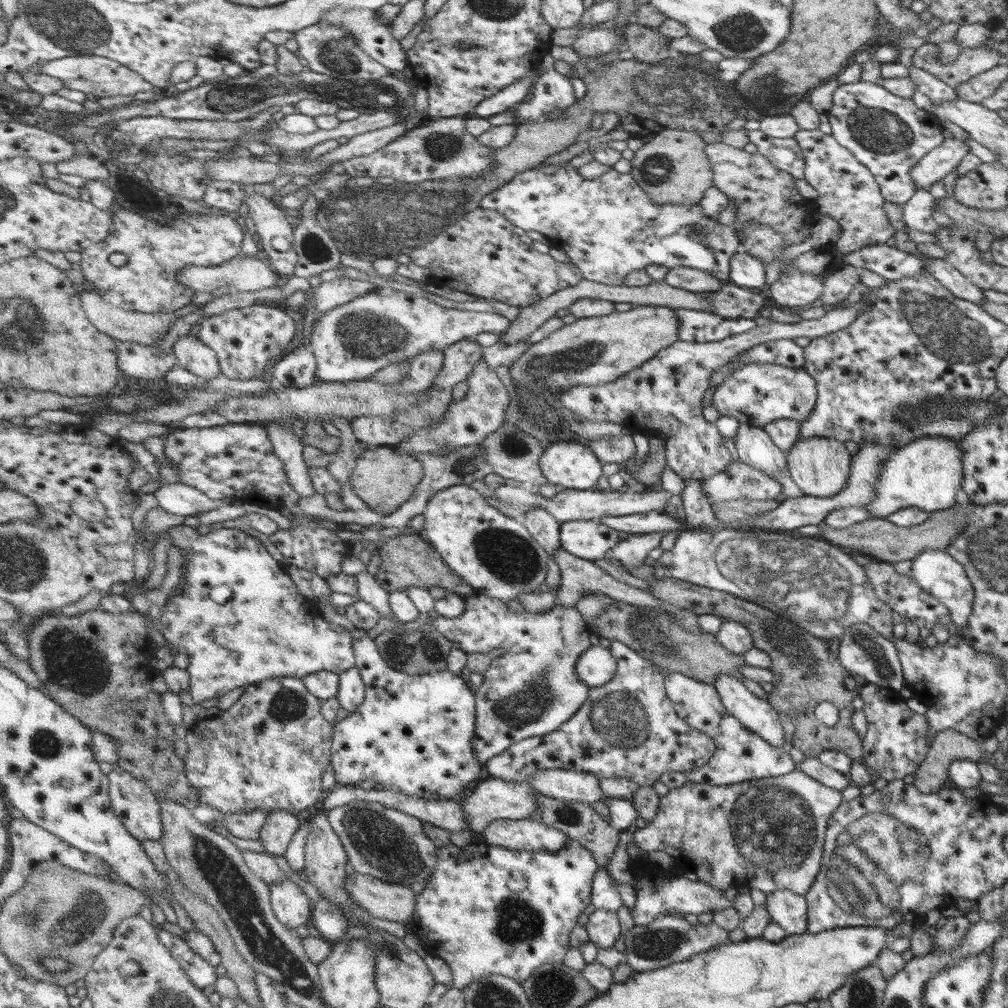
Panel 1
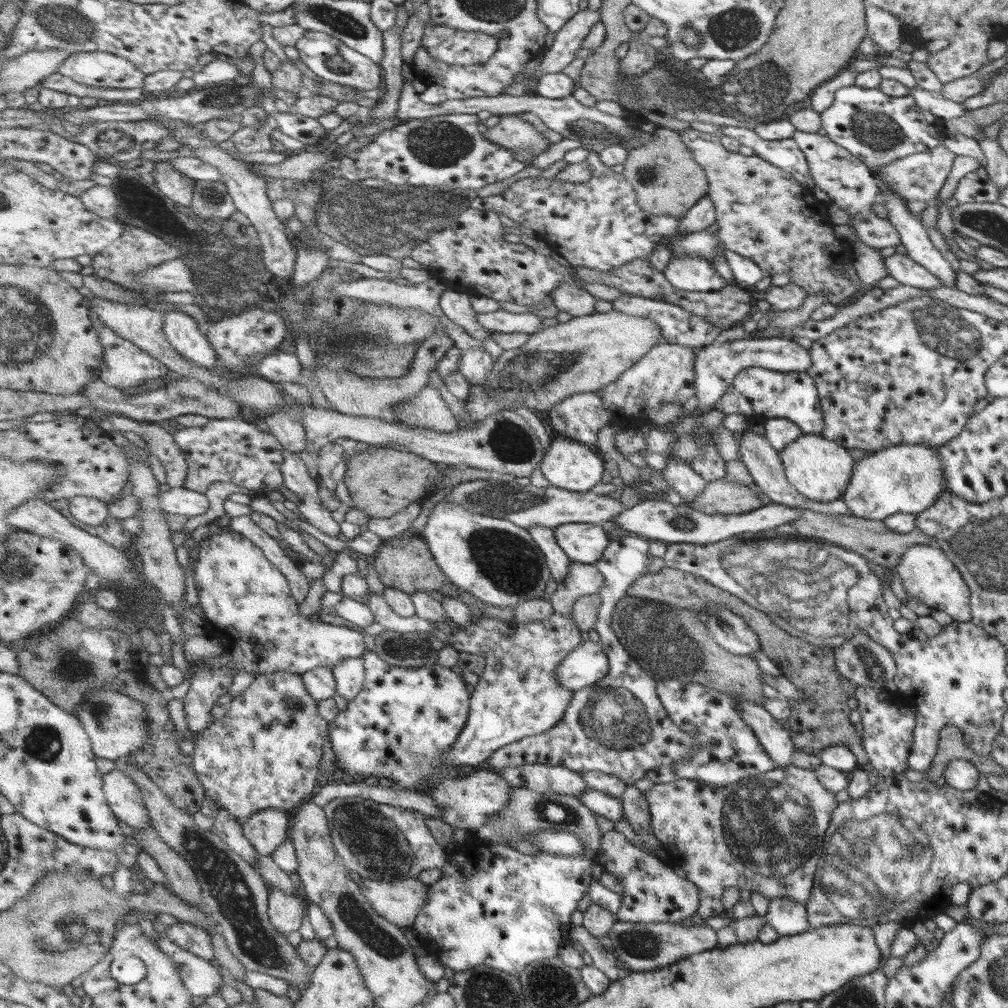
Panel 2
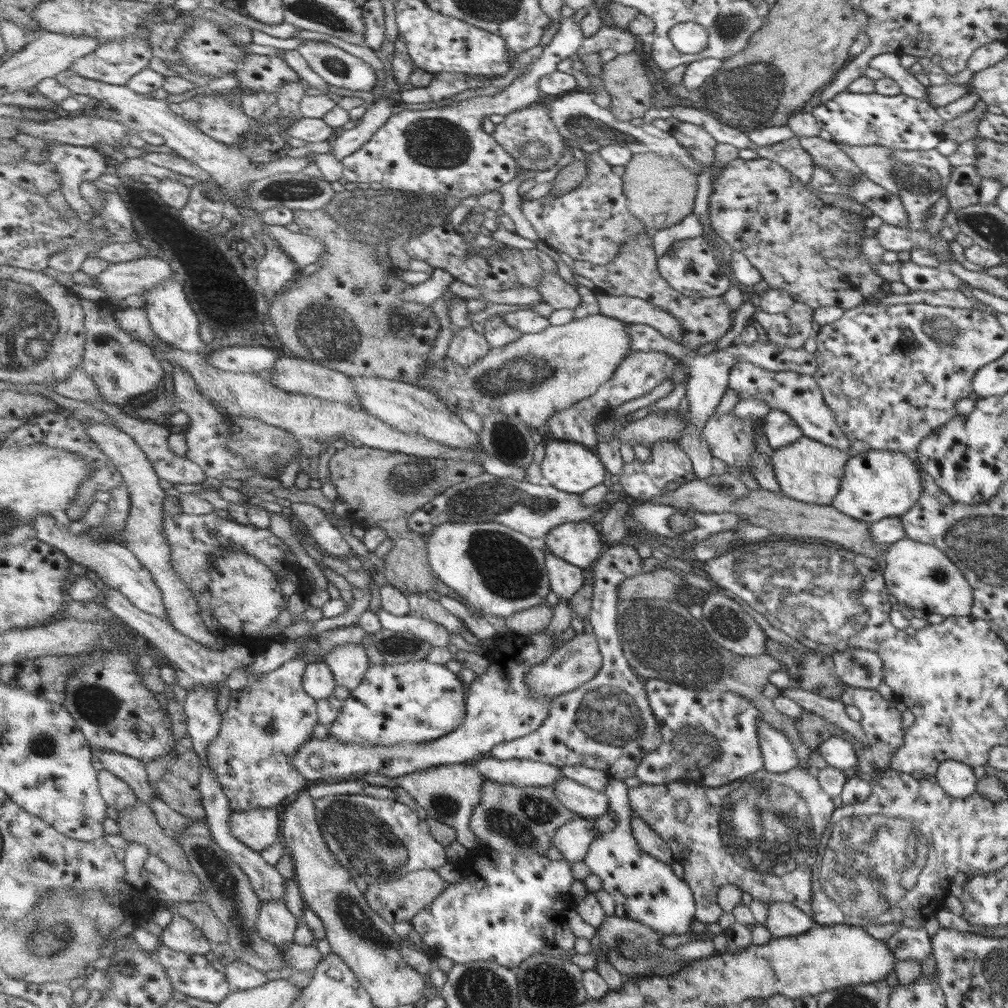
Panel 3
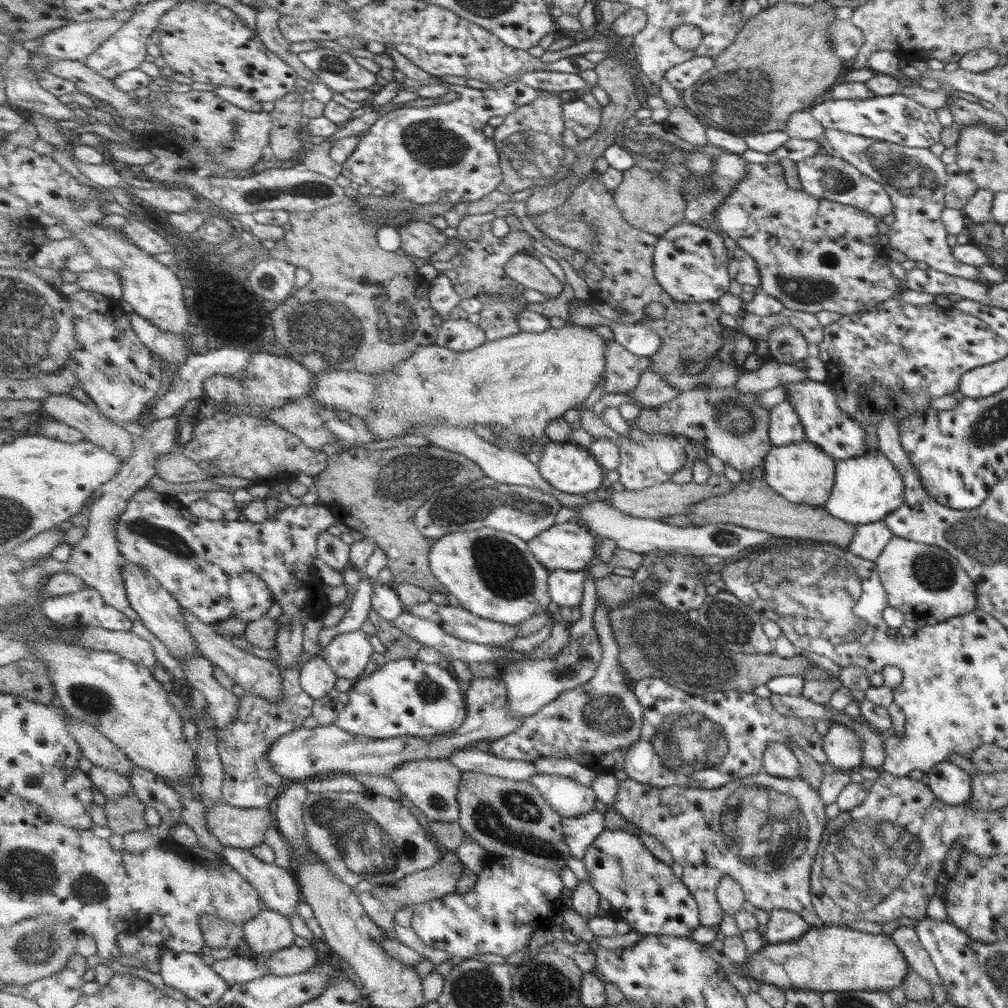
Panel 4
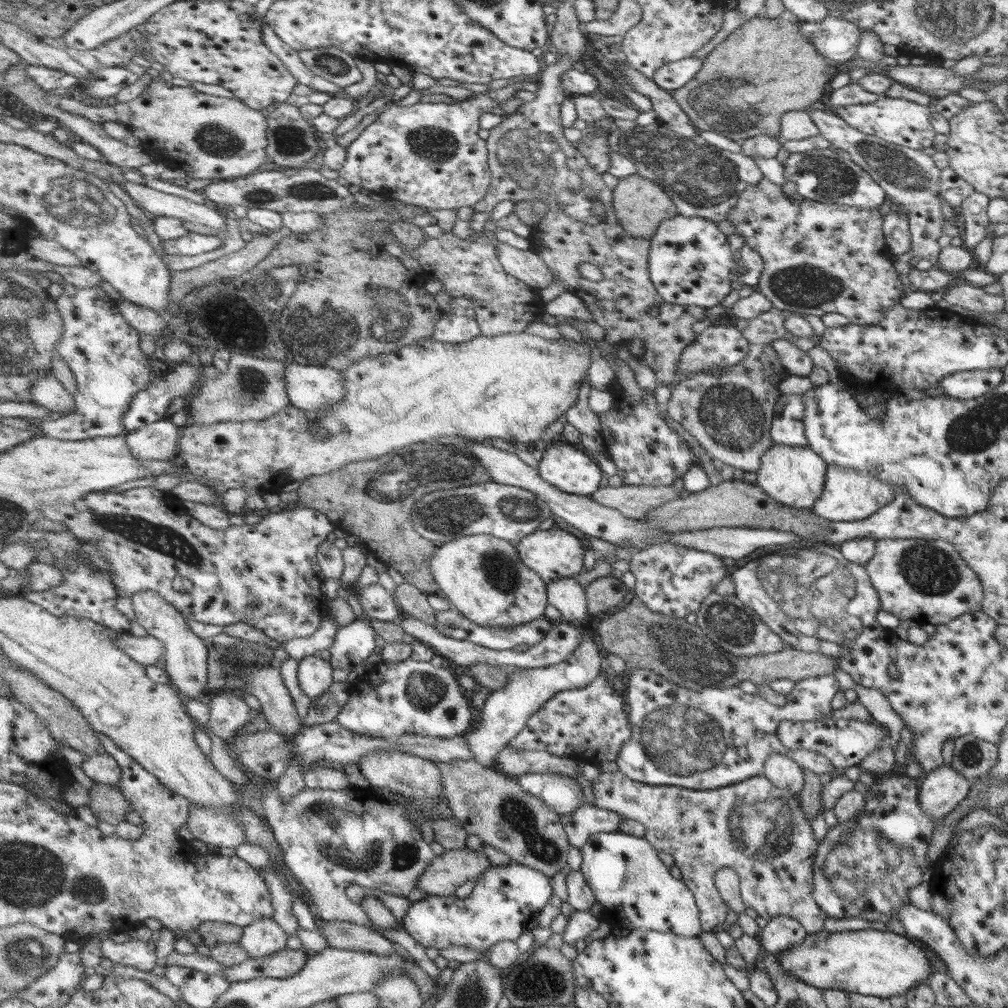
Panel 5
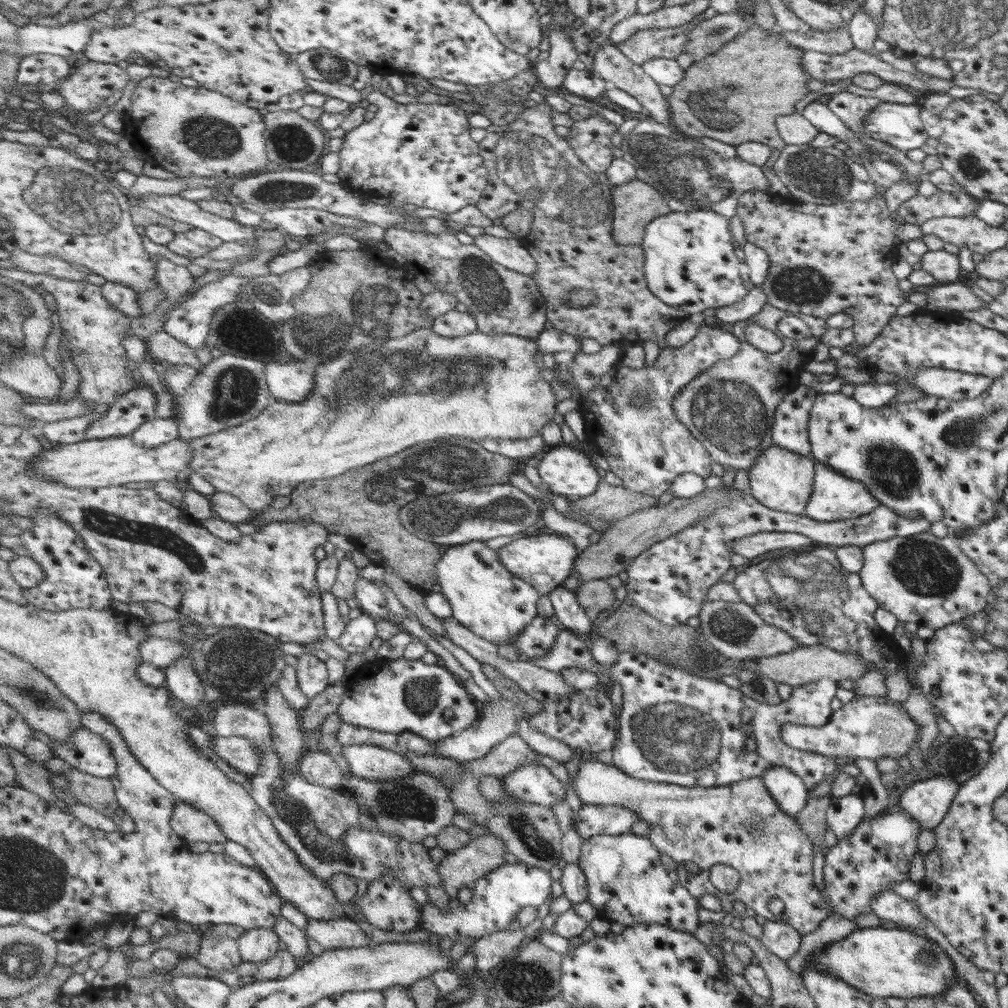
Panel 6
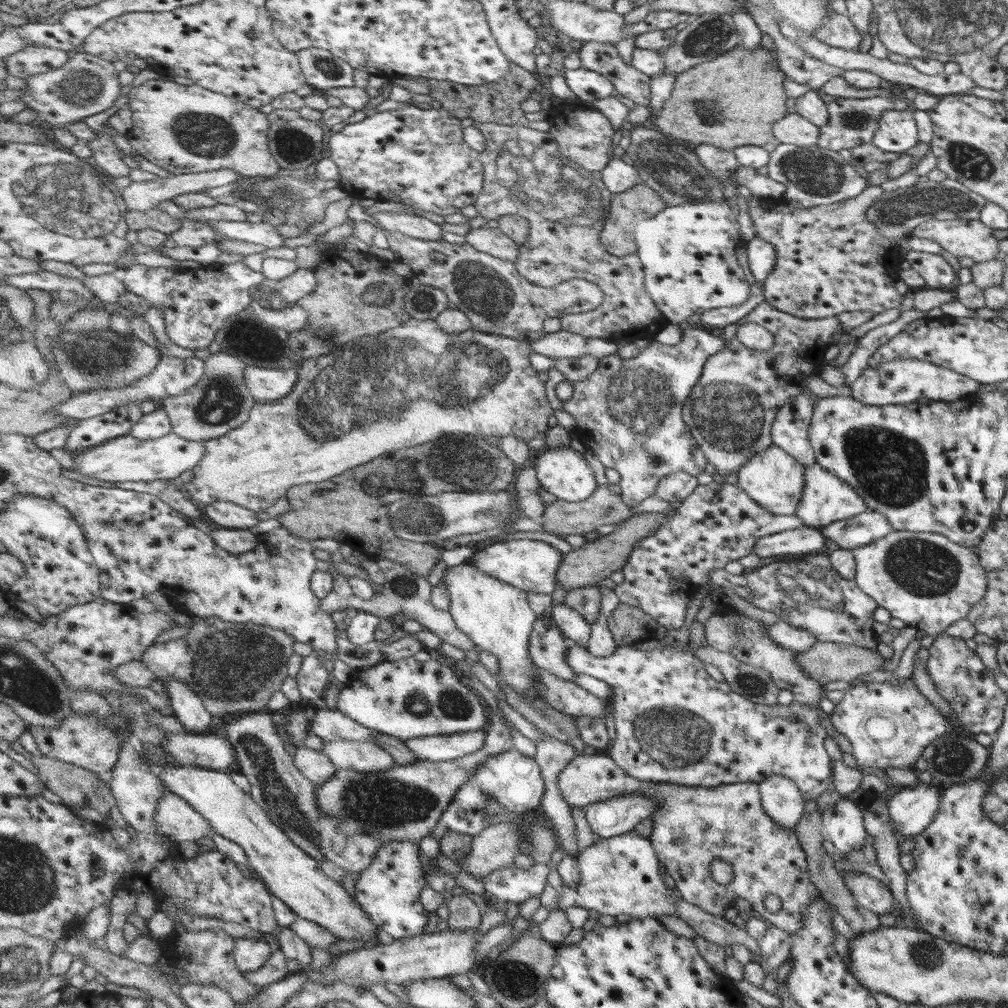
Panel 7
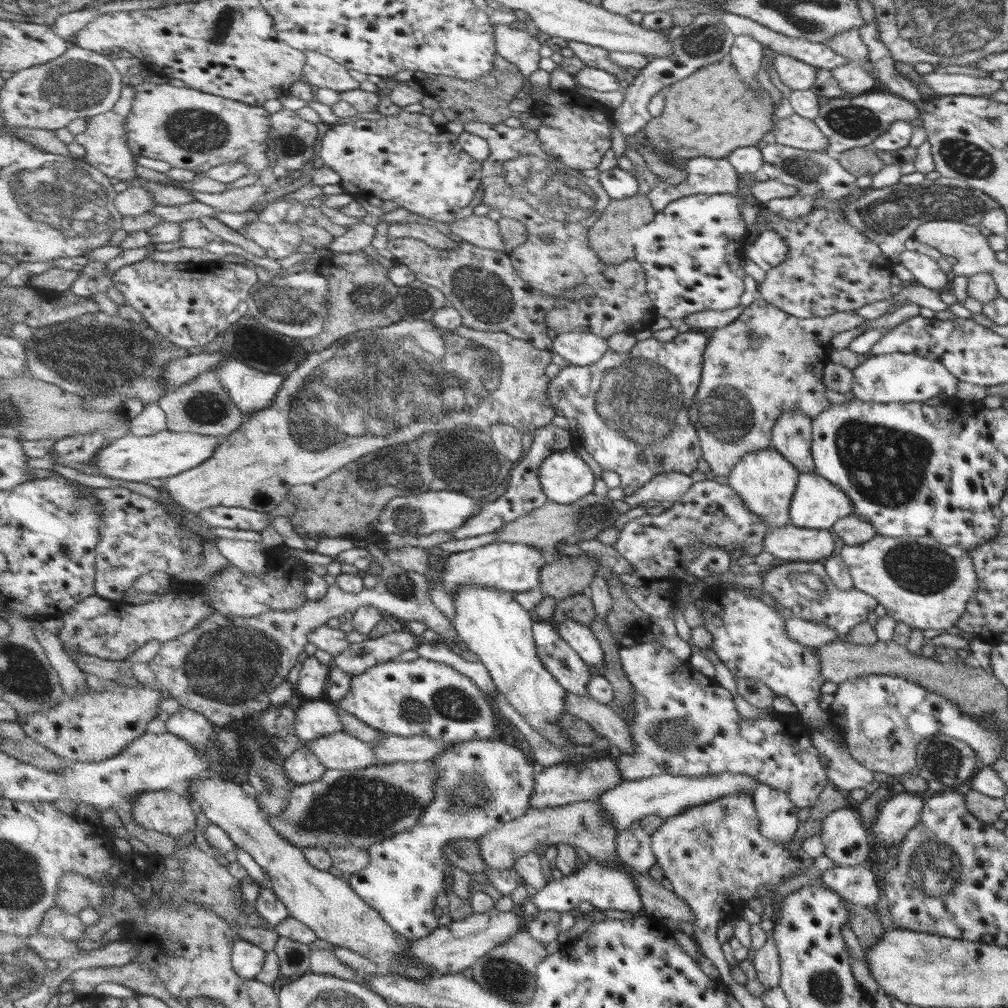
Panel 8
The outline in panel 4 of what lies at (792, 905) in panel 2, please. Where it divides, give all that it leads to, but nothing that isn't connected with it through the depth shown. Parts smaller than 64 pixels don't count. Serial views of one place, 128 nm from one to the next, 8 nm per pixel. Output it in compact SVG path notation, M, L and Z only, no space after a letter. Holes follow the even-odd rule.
M785 909L768 912L768 922L761 928L761 936L768 944L793 942L807 930L808 924L795 912Z

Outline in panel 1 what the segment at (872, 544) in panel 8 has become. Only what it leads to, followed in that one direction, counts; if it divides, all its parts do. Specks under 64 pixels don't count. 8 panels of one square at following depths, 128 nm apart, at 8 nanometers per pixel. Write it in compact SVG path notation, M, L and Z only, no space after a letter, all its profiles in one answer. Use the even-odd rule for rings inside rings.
M925 549L919 552L919 555L911 559L908 576L915 580L915 584L921 590L931 594L937 602L941 602L947 608L953 624L958 628L965 624L973 606L973 588L962 566L957 564L944 550Z

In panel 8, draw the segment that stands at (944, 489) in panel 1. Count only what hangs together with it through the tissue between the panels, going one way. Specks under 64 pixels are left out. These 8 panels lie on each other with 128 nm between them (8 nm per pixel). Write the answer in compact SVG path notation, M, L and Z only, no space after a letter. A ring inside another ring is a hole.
M815 470L811 472L799 472L795 490L791 501L789 501L789 524L797 528L811 528L825 530L829 528L835 520L849 516L853 511L851 502L847 500L843 492L821 478Z

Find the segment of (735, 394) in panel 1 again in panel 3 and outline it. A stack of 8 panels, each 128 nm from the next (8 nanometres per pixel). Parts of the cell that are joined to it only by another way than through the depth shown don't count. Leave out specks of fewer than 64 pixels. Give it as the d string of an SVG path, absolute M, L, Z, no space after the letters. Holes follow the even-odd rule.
M735 359L727 371L728 387L735 391L738 398L753 397L765 401L769 410L775 409L790 415L791 420L799 427L802 435L816 440L825 446L835 448L835 451L847 452L849 439L837 427L831 409L825 405L821 396L821 389L811 375L797 374L797 372L773 372L759 368L745 359Z

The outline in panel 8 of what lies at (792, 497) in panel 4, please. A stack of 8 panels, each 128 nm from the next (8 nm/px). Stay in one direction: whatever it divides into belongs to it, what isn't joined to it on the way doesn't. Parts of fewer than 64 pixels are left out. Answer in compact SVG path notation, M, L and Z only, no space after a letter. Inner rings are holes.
M773 448L743 456L726 477L727 486L734 489L745 508L765 524L767 531L789 524L789 501L795 490L798 472Z

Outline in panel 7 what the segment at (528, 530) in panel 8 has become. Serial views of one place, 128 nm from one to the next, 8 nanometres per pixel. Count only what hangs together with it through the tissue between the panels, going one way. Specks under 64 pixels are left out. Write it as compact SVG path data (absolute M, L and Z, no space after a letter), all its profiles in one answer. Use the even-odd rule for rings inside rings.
M601 486L589 499L583 502L567 502L556 499L546 507L542 523L543 531L549 534L577 534L584 535L586 532L596 531L603 524L619 524L635 514L631 513L631 506L627 506L621 498L621 494Z

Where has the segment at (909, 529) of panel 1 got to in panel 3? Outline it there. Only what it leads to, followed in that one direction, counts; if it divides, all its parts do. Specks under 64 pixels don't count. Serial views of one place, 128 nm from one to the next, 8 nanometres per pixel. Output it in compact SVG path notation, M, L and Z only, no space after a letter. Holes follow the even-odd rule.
M761 487L749 489L743 497L735 499L732 513L743 520L743 526L747 524L761 526L761 528L769 530L771 534L785 534L785 536L793 536L793 538L823 539L825 542L839 544L849 552L859 553L870 559L877 560L877 556L881 553L885 554L887 547L891 545L875 546L869 536L869 524L841 514L830 504L821 506L803 503L782 493L775 493Z

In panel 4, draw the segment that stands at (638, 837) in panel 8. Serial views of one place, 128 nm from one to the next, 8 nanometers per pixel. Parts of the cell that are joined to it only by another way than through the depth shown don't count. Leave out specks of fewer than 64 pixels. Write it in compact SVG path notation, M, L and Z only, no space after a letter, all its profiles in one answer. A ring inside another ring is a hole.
M604 830L583 859L591 874L593 888L611 902L612 913L629 922L633 931L643 935L689 937L699 928L699 905L694 893L673 874L671 865L659 860L629 830Z

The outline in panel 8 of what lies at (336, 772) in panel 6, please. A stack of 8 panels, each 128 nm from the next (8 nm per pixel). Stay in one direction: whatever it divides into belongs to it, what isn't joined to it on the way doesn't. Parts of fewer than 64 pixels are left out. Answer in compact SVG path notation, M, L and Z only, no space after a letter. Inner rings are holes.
M303 746L288 756L283 762L285 776L293 785L308 784L318 781L326 774L327 768L321 760L311 752L311 748Z

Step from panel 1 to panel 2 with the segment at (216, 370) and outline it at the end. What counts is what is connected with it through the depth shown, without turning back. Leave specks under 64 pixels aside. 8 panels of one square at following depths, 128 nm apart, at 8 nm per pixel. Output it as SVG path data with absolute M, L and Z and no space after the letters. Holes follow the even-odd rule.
M163 312L163 332L169 342L187 359L202 367L215 367L218 356L197 320L185 312Z

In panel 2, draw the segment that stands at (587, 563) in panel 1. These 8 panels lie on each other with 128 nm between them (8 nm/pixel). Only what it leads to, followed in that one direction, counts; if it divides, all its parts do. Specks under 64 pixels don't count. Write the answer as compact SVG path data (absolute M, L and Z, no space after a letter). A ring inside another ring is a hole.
M571 560L569 576L557 584L556 591L548 599L561 616L572 616L575 603L582 596L598 594L605 585L601 570L593 564L581 564Z

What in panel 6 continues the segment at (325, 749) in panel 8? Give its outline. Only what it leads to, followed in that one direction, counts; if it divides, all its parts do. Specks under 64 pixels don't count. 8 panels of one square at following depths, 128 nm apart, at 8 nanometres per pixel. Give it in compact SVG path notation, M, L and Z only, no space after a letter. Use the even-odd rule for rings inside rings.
M347 745L342 754L352 773L367 780L393 781L417 771L407 756L379 745Z

